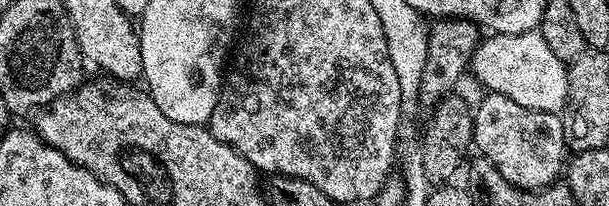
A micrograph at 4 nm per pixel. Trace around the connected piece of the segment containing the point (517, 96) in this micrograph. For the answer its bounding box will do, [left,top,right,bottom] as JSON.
[471,32,569,114]

